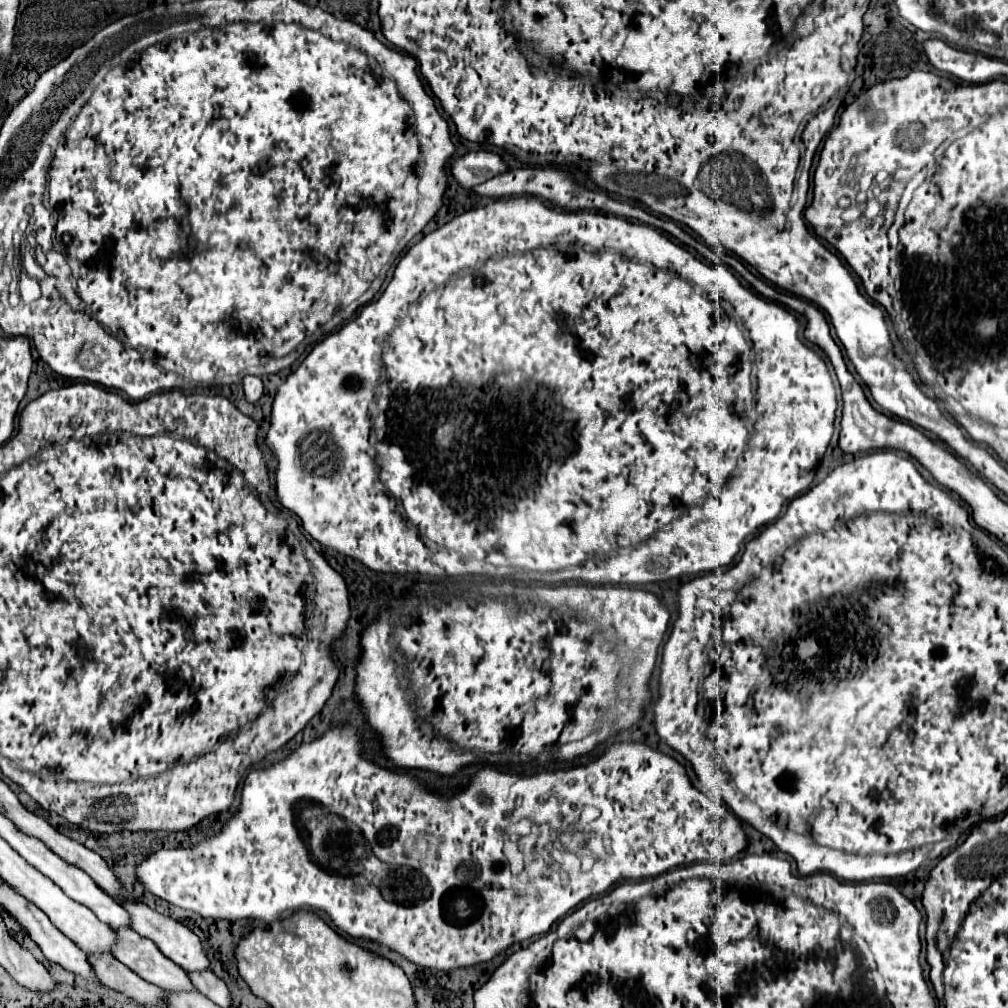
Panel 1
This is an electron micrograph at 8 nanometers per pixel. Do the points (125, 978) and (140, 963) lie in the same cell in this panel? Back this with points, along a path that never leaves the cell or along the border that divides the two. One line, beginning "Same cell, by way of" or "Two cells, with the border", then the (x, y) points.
Two cells, with the border (114, 954), (115, 959), (123, 963), (123, 965), (129, 966), (133, 973), (157, 986)

